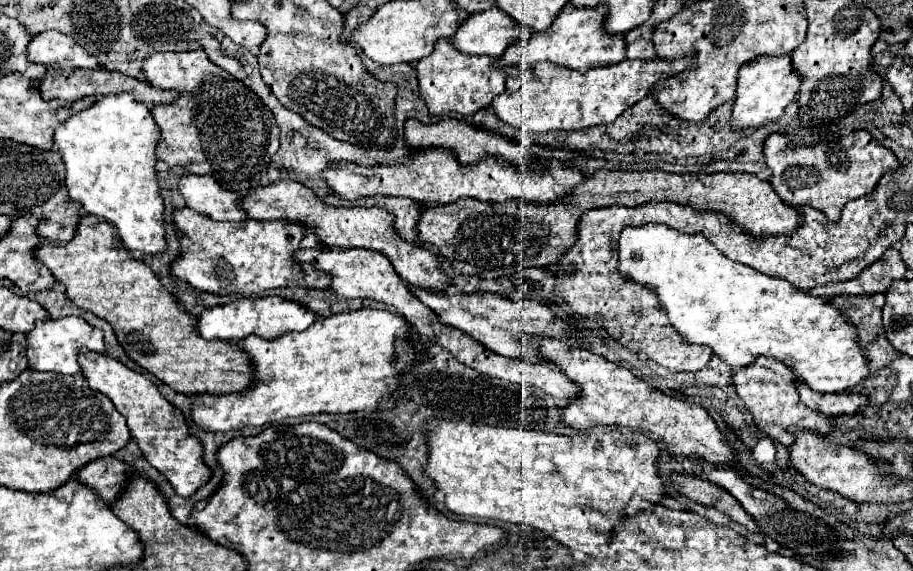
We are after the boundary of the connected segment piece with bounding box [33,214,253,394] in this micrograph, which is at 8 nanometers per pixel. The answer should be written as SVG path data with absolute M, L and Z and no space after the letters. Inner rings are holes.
M83 216L75 228L73 240L65 244L41 244L33 250L33 256L43 262L57 282L65 286L65 296L79 308L93 312L95 316L107 320L113 326L113 332L129 354L133 362L137 362L143 370L157 376L171 390L181 394L201 394L201 392L243 392L243 386L251 384L251 364L249 358L233 344L223 340L203 340L195 332L195 316L177 308L173 296L163 288L159 278L153 274L149 266L141 260L133 258L129 250L123 248L115 228L99 220L97 216Z

